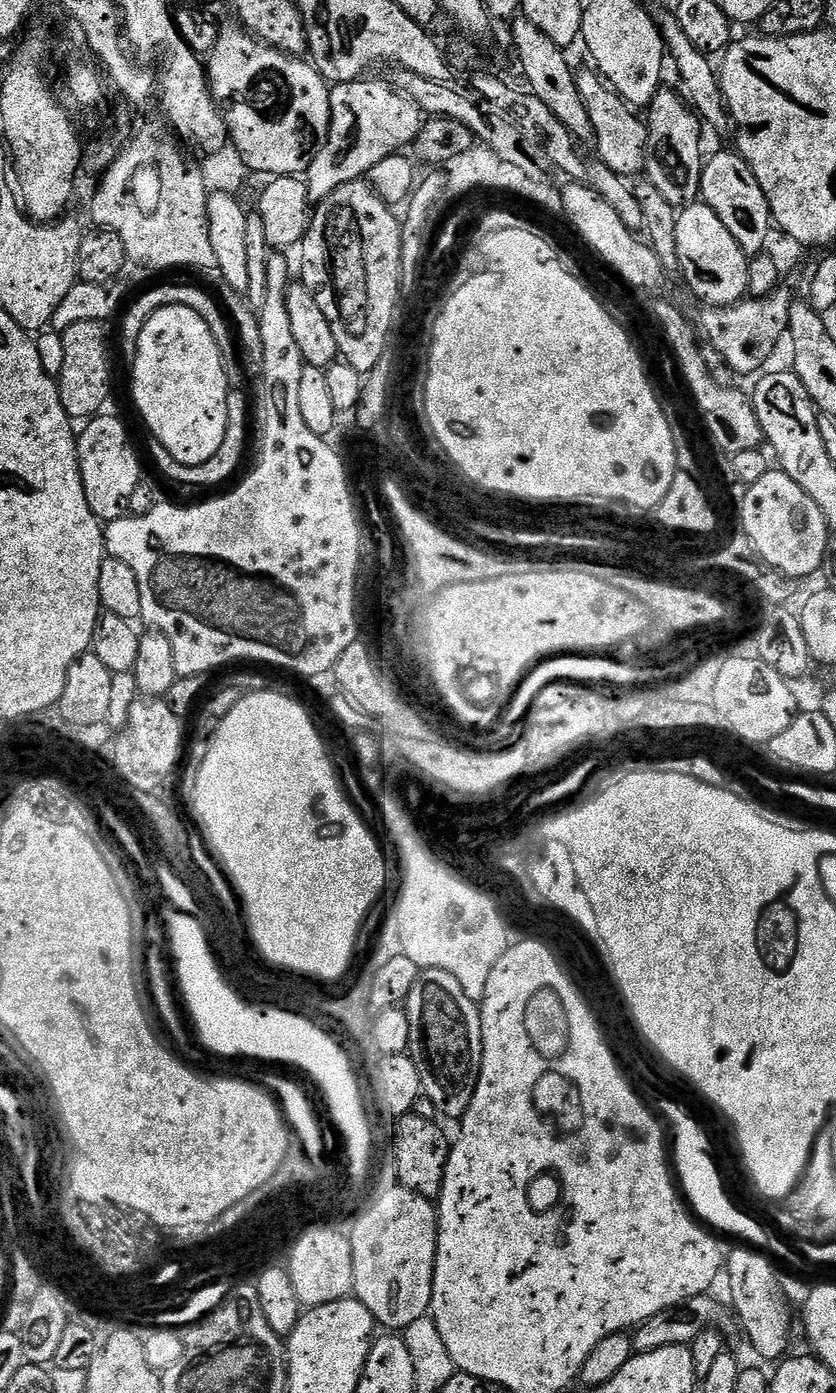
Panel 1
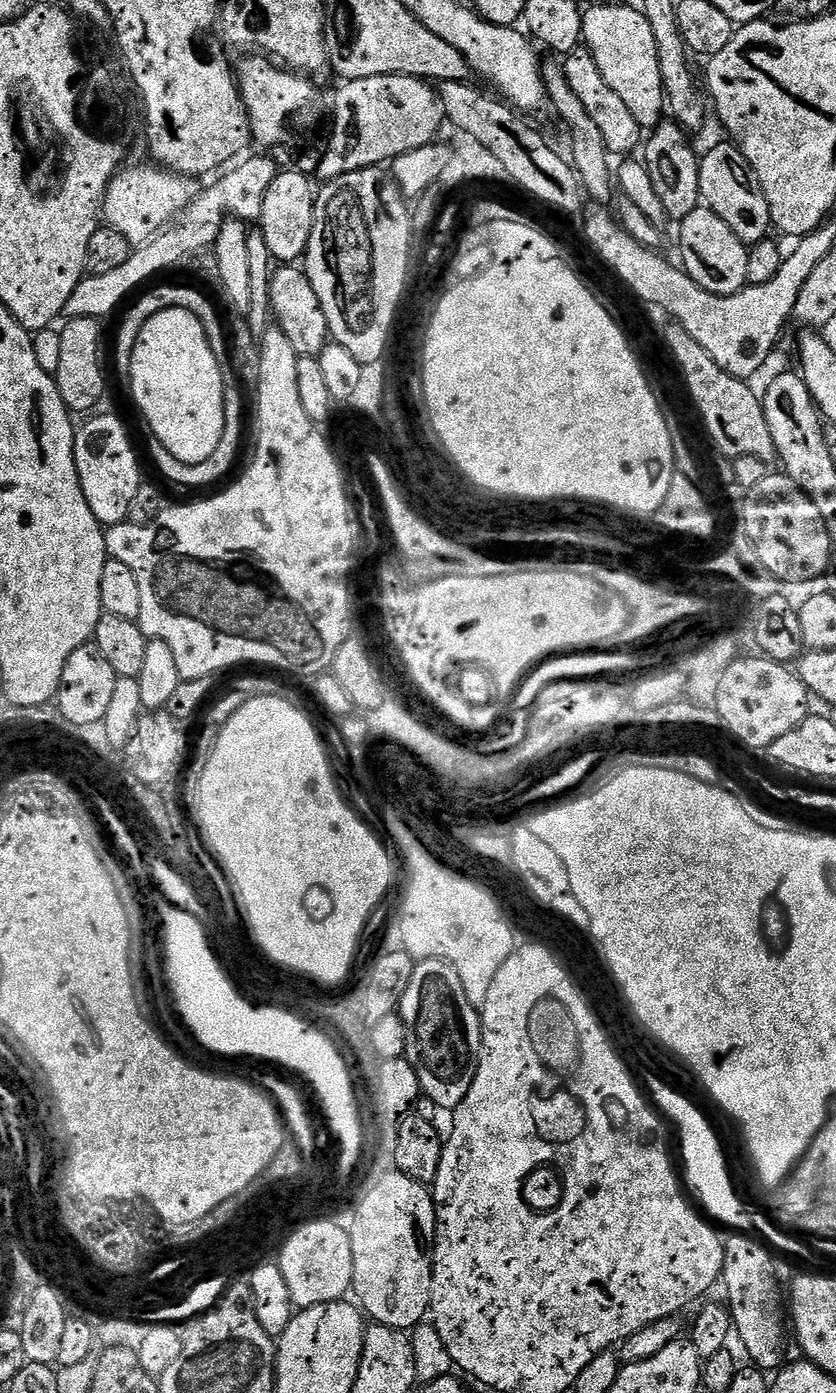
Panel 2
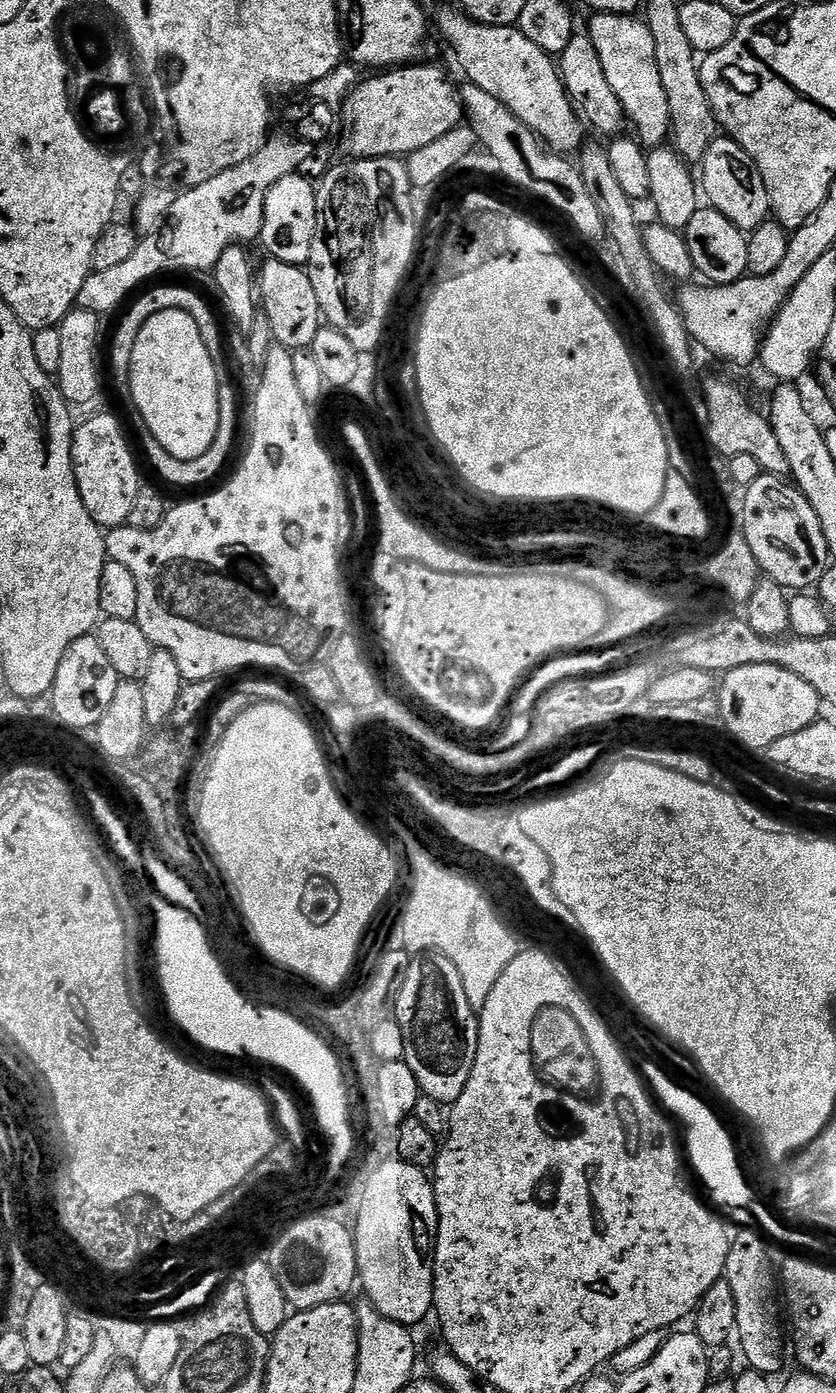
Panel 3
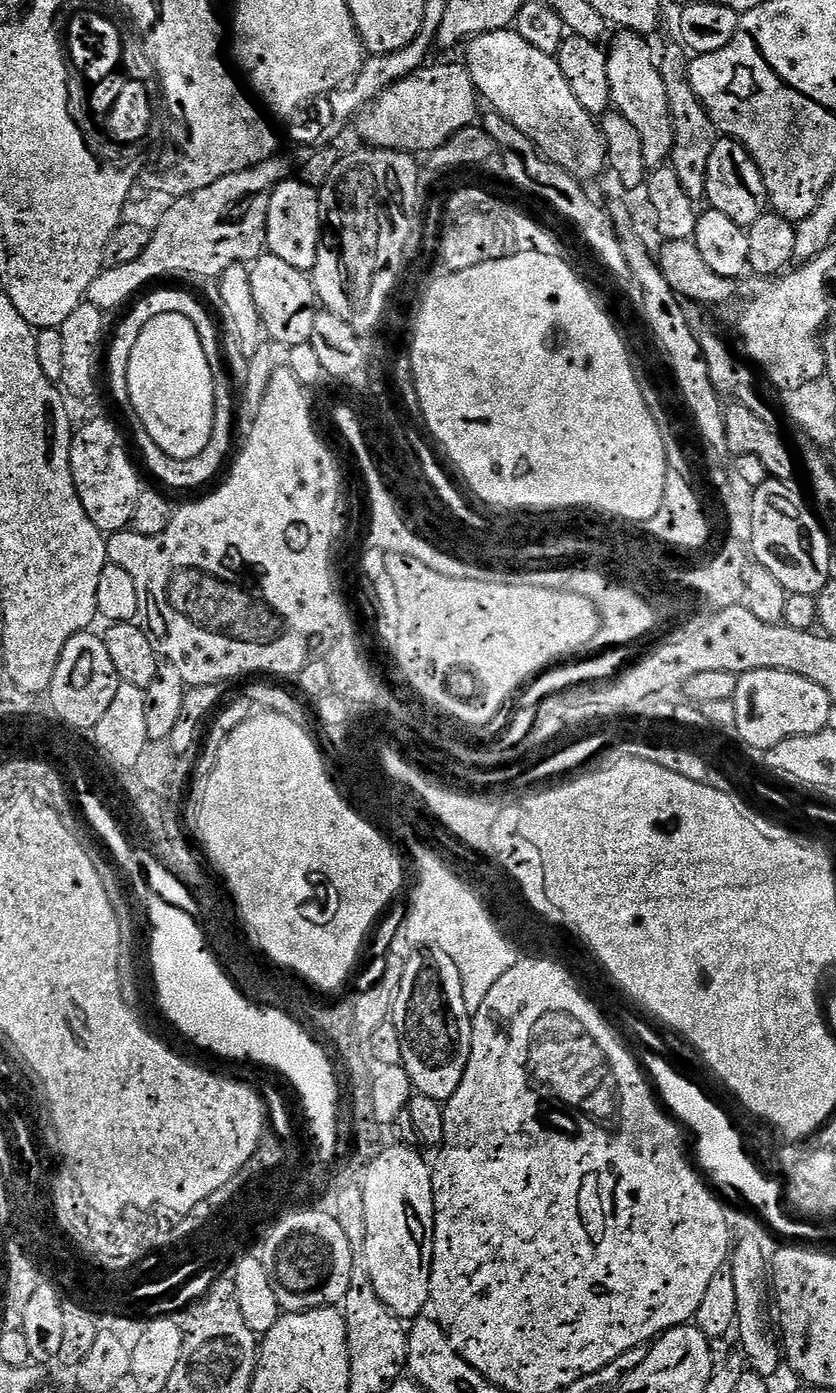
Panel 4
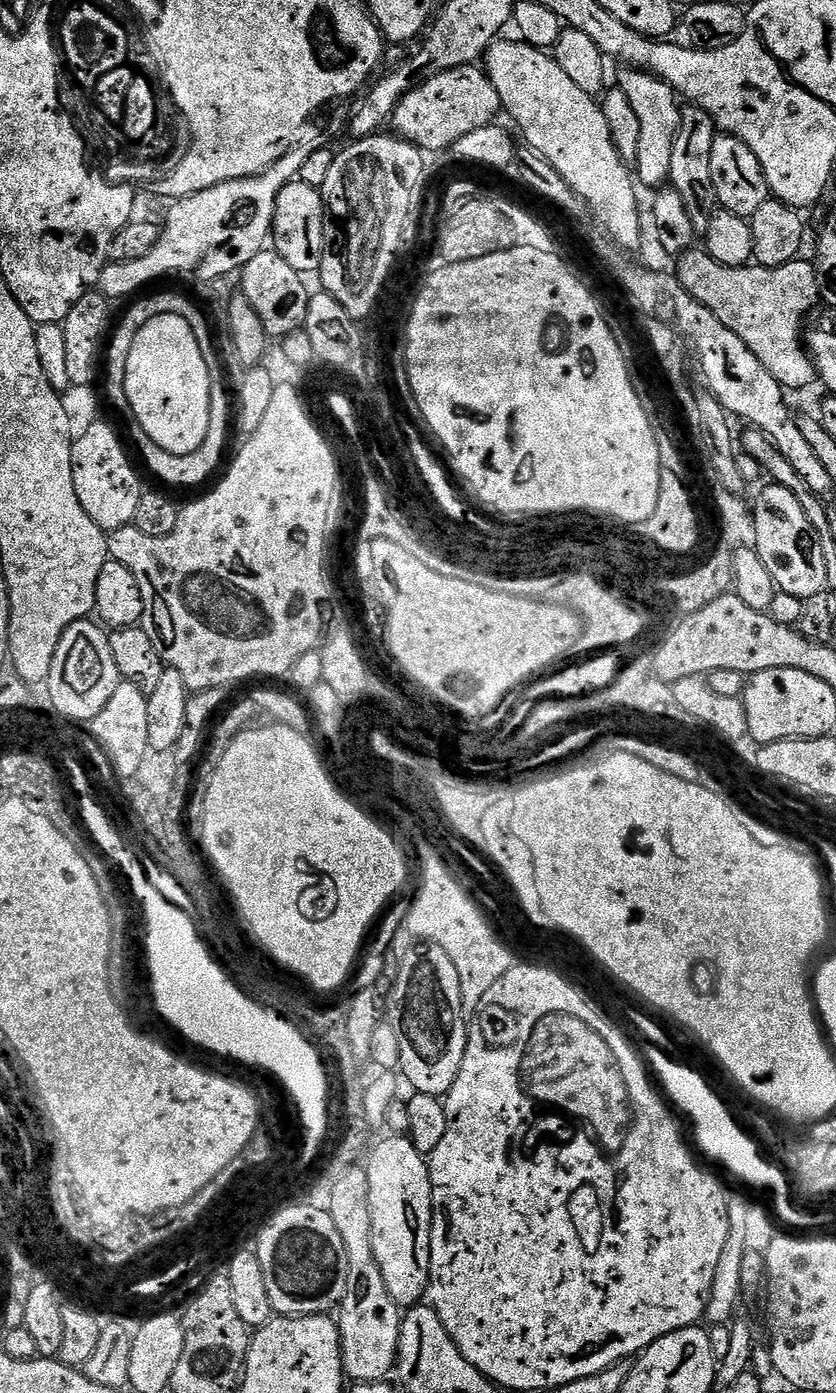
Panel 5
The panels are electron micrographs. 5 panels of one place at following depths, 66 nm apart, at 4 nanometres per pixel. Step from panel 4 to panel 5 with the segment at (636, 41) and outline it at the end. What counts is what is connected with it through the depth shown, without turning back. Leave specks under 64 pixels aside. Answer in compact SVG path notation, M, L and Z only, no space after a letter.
M624 70L618 80L618 86L634 109L641 131L637 160L634 163L635 175L641 185L653 190L659 189L669 183L670 157L674 154L674 138L680 125L682 108L681 105L676 105L677 93L673 92L670 85L659 76L639 70Z

